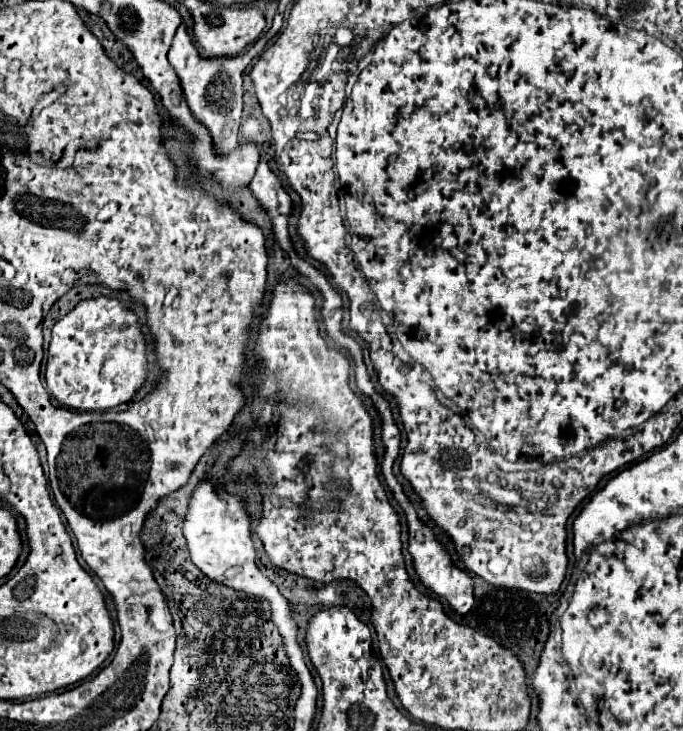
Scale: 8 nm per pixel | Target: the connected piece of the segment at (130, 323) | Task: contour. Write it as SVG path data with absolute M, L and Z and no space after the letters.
M116 297L80 301L52 327L46 387L62 405L76 411L106 411L128 403L148 377L146 339L138 317Z

